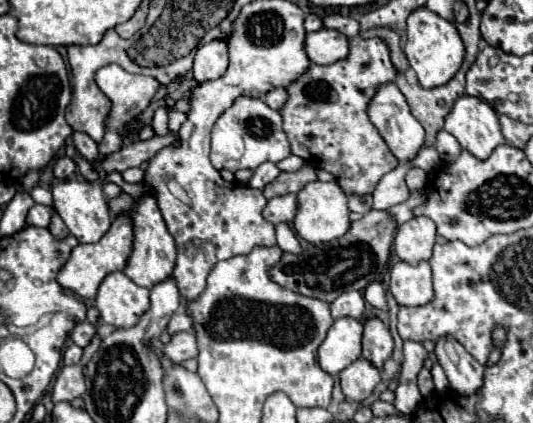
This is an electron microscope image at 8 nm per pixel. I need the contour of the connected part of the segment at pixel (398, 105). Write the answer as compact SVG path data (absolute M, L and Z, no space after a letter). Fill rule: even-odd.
M381 83L377 87L377 93L373 95L373 99L369 101L367 111L369 111L369 121L375 125L375 129L379 131L379 135L383 137L383 141L387 143L391 153L399 161L411 161L417 155L417 151L423 147L425 131L419 125L419 121L411 115L409 107L407 107L407 99L399 91L399 87L395 83Z

